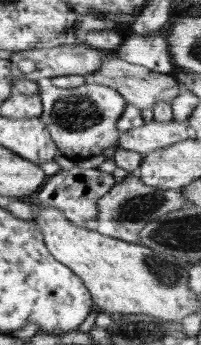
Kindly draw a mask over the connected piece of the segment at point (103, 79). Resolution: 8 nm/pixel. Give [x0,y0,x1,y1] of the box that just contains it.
[90,55,181,111]

